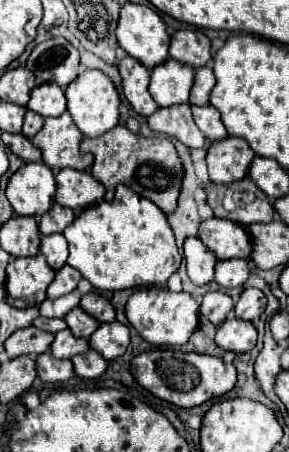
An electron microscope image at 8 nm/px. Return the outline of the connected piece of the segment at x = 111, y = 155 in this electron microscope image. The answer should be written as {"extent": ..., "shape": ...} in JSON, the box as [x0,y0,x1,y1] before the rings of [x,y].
{"extent":[81,125,185,213],"shape":[[[115,125],[111,131],[107,131],[101,137],[95,139],[83,139],[81,149],[85,153],[93,153],[95,161],[91,167],[91,175],[105,185],[107,193],[105,199],[111,201],[115,187],[119,183],[129,183],[133,179],[131,189],[149,201],[153,201],[163,213],[173,213],[177,209],[177,201],[181,195],[181,183],[185,177],[183,161],[175,149],[175,145],[167,137],[145,138],[141,135],[133,135],[125,125]]]}

